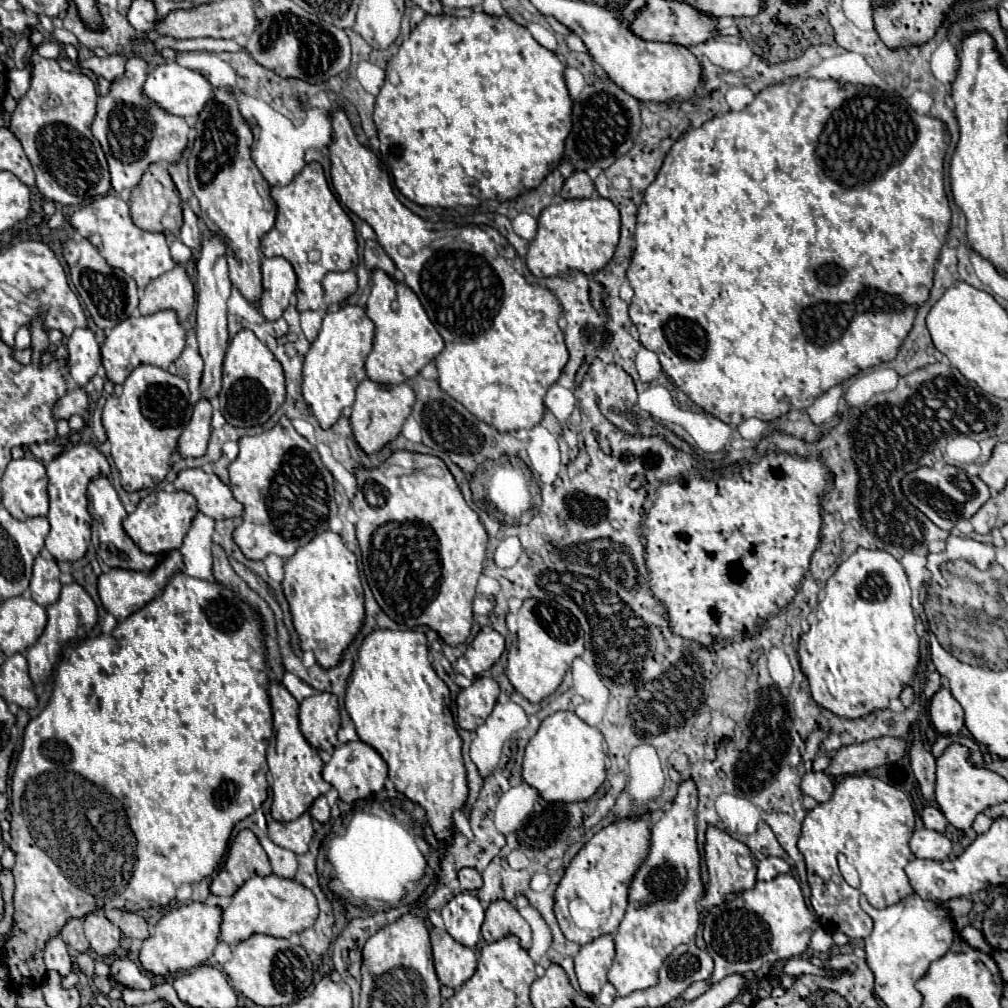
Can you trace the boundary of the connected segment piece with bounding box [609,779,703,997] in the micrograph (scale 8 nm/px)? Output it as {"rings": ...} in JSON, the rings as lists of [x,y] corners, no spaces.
{"rings":[[[687,779],[679,785],[671,807],[651,827],[651,851],[629,887],[627,913],[615,933],[615,959],[609,983],[621,997],[657,983],[657,971],[667,955],[681,943],[695,939],[699,913],[695,901],[703,895],[699,879],[699,851],[695,839],[697,785]]]}

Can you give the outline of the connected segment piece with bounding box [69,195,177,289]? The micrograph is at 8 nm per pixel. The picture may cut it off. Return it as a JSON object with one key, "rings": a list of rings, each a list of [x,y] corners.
{"rings":[[[103,195],[103,197],[93,199],[89,205],[81,207],[79,211],[75,211],[69,217],[69,225],[83,239],[89,239],[97,233],[103,241],[101,257],[111,267],[121,267],[129,277],[133,277],[139,289],[143,289],[149,281],[157,279],[159,275],[171,271],[177,265],[169,255],[167,237],[163,233],[153,233],[153,231],[139,229],[129,215],[129,205],[117,195]]]}

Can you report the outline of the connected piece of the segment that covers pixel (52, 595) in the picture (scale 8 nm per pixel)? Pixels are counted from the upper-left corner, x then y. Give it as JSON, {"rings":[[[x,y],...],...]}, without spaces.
{"rings":[[[41,555],[35,559],[29,591],[31,591],[31,597],[41,607],[57,603],[59,593],[61,593],[59,575],[61,575],[61,571],[59,571],[59,567],[57,567],[57,563],[53,559],[43,559]]]}

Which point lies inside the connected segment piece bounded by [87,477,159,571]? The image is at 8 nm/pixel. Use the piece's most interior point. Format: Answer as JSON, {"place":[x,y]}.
{"place":[110,541]}

